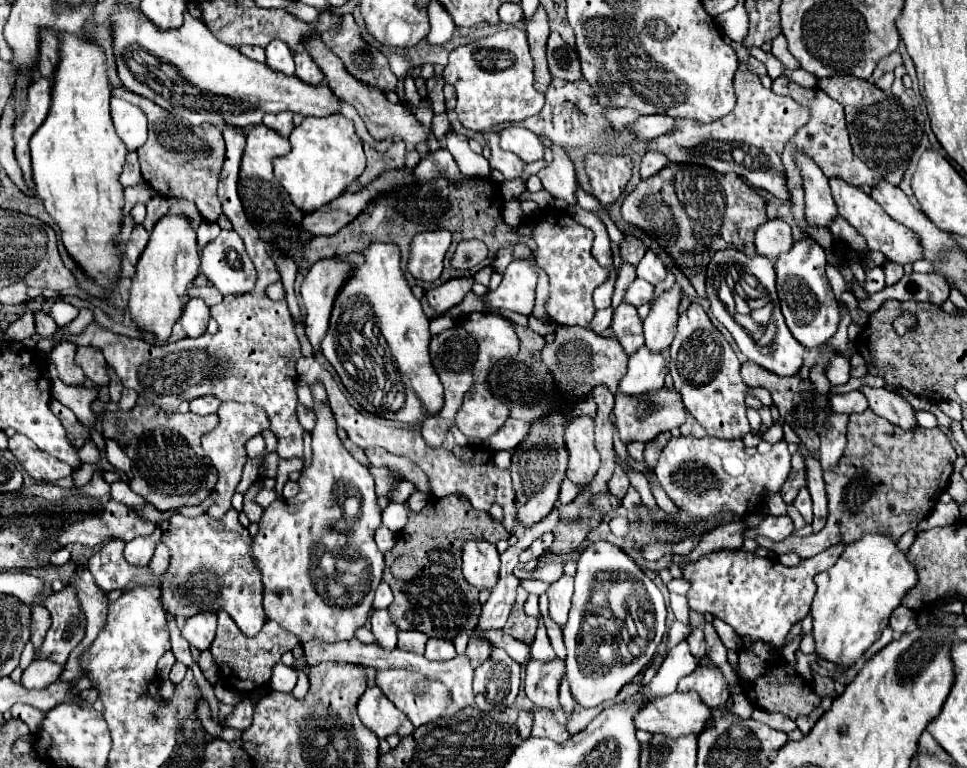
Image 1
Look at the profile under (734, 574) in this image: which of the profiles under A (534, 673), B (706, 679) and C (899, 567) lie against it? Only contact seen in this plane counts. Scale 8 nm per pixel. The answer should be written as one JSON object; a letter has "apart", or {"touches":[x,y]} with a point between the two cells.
{"A":"apart","B":"apart","C":{"touches":[821,571]}}

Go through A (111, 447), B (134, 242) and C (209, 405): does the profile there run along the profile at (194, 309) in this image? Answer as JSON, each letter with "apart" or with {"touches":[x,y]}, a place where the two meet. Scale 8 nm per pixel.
{"A":"apart","B":"apart","C":"apart"}

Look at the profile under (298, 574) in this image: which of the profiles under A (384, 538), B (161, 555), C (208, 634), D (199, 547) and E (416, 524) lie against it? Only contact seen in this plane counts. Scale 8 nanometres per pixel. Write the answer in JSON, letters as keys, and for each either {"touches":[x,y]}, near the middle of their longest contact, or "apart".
{"A":{"touches":[375,541]},"B":"apart","C":"apart","D":{"touches":[259,576]},"E":{"touches":[383,566]}}

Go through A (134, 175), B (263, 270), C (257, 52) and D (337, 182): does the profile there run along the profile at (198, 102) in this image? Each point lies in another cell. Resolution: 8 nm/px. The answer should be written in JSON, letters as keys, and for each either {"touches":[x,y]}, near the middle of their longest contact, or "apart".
{"A":"apart","B":{"touches":[229,125]},"C":{"touches":[250,57]},"D":{"touches":[322,116]}}

